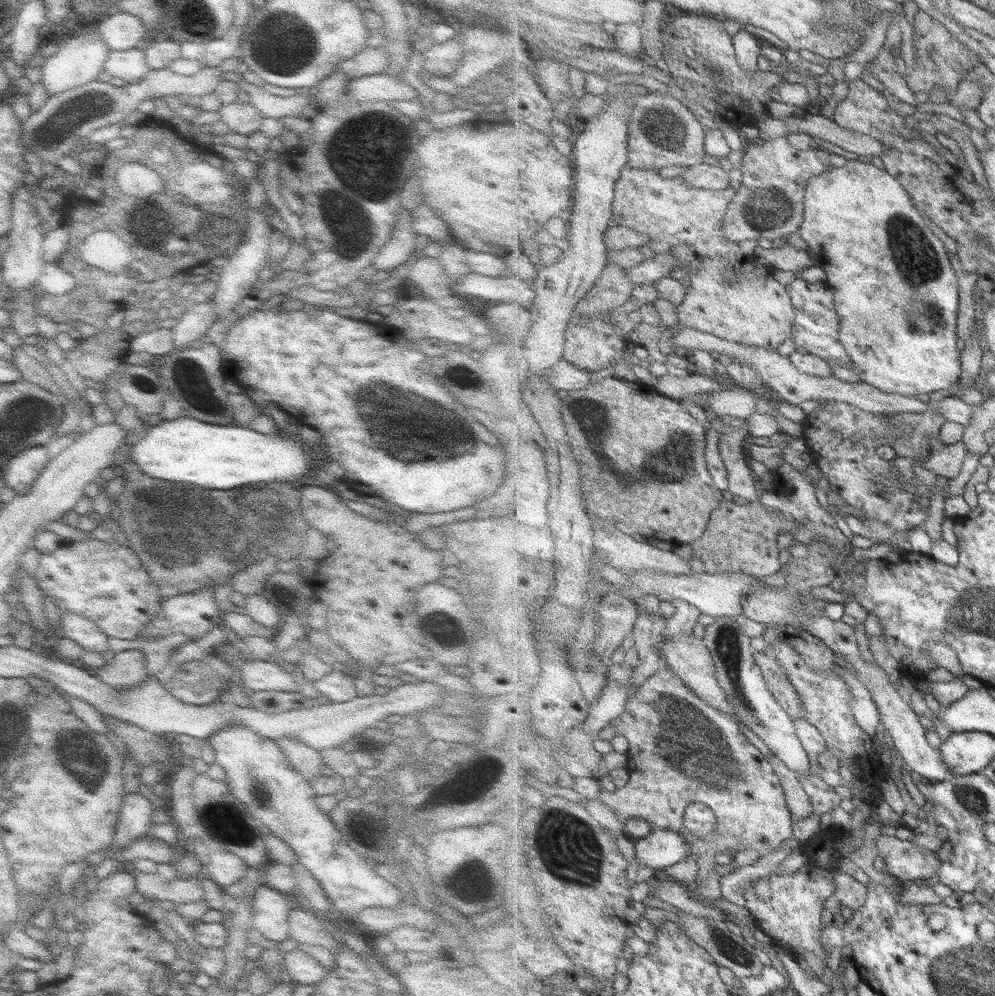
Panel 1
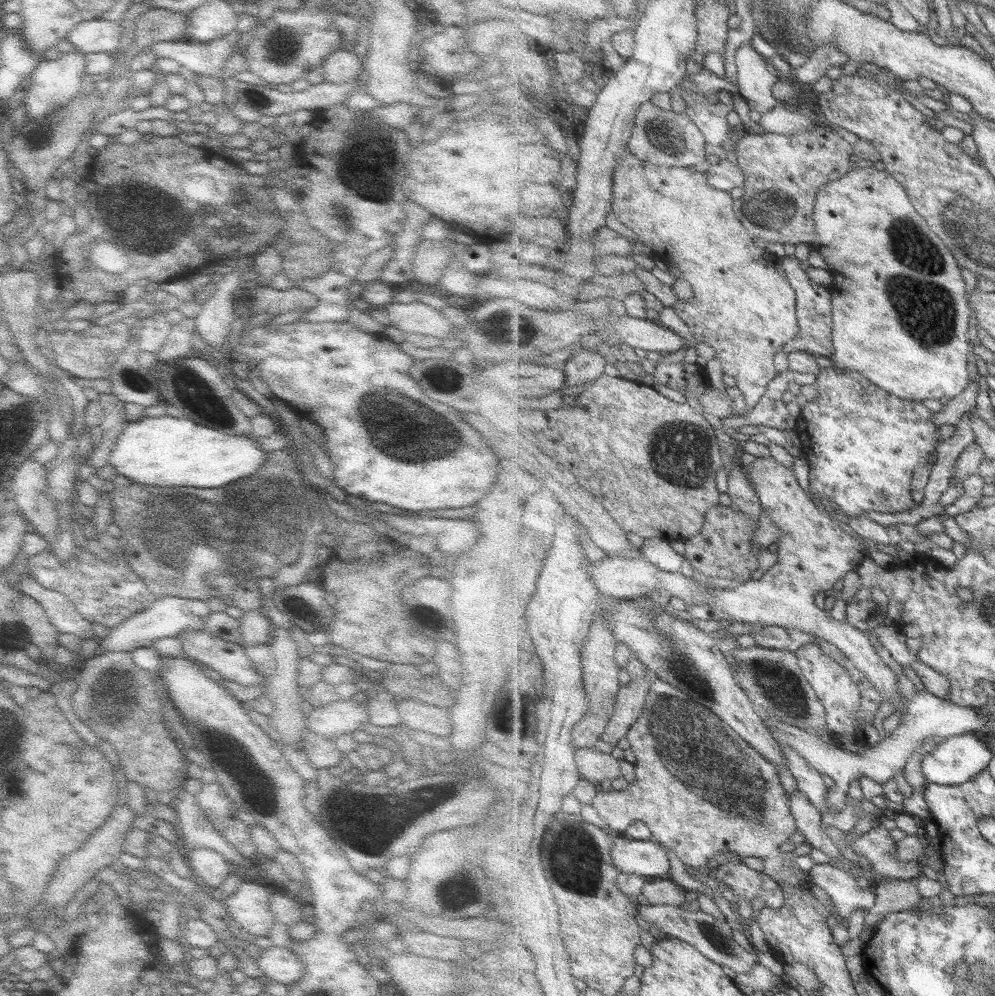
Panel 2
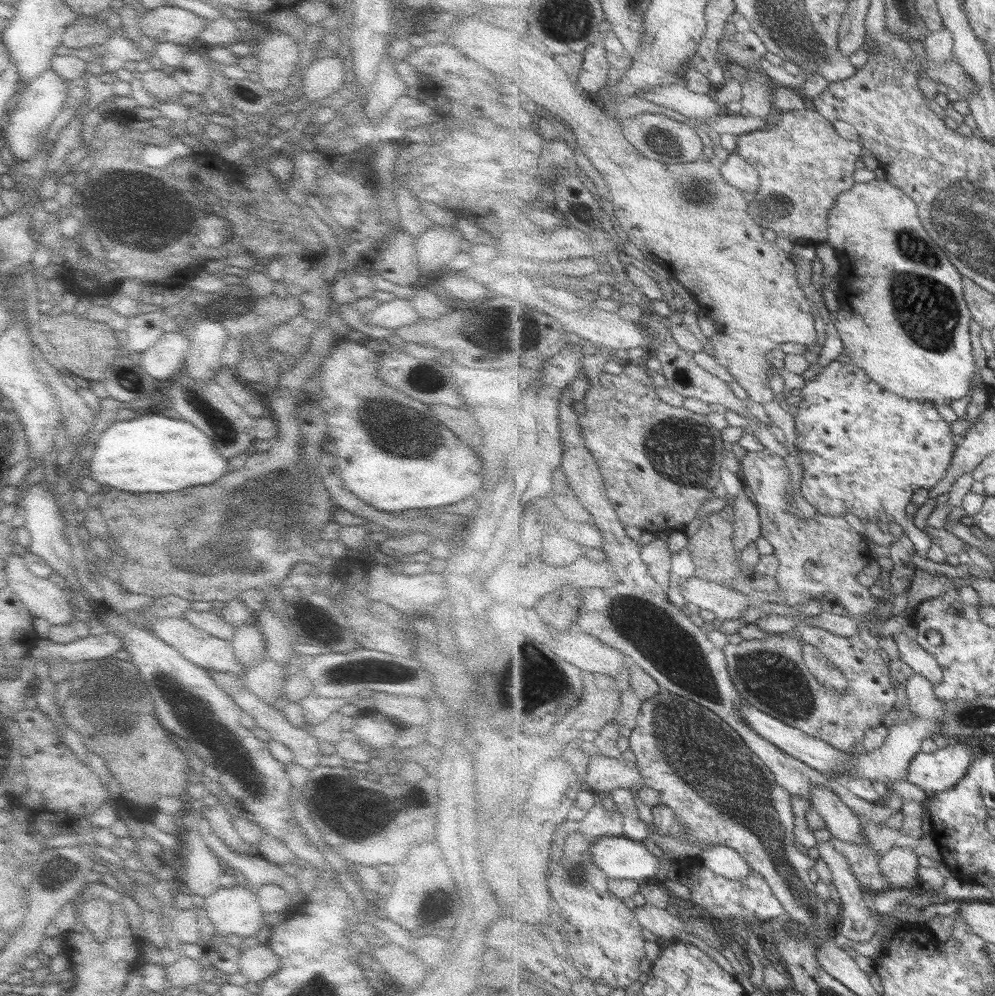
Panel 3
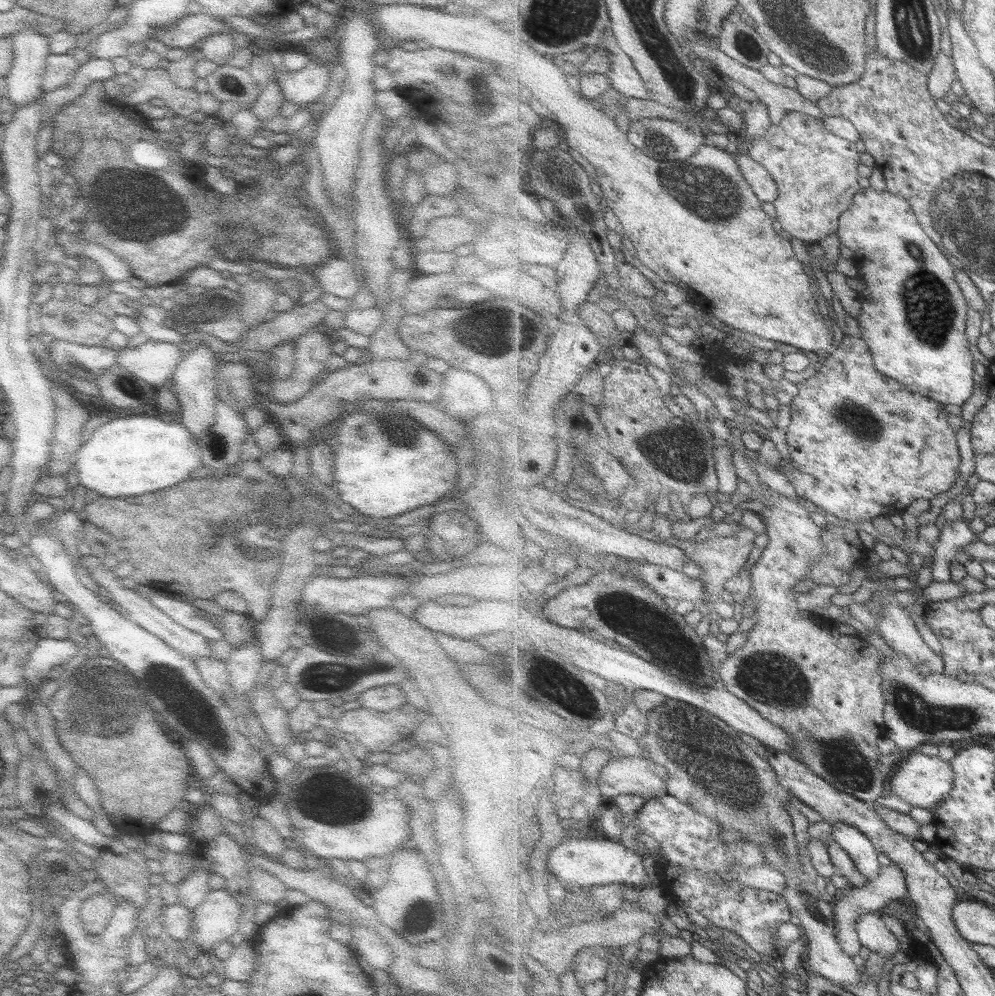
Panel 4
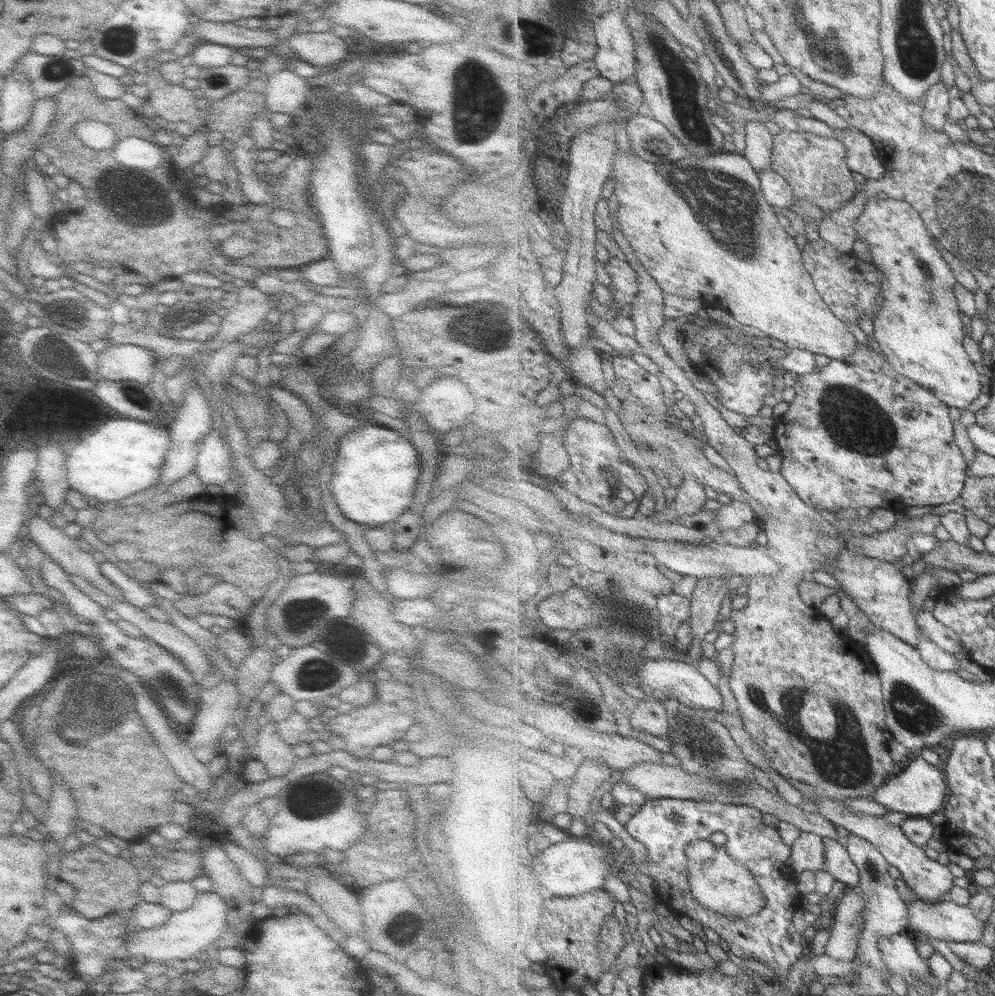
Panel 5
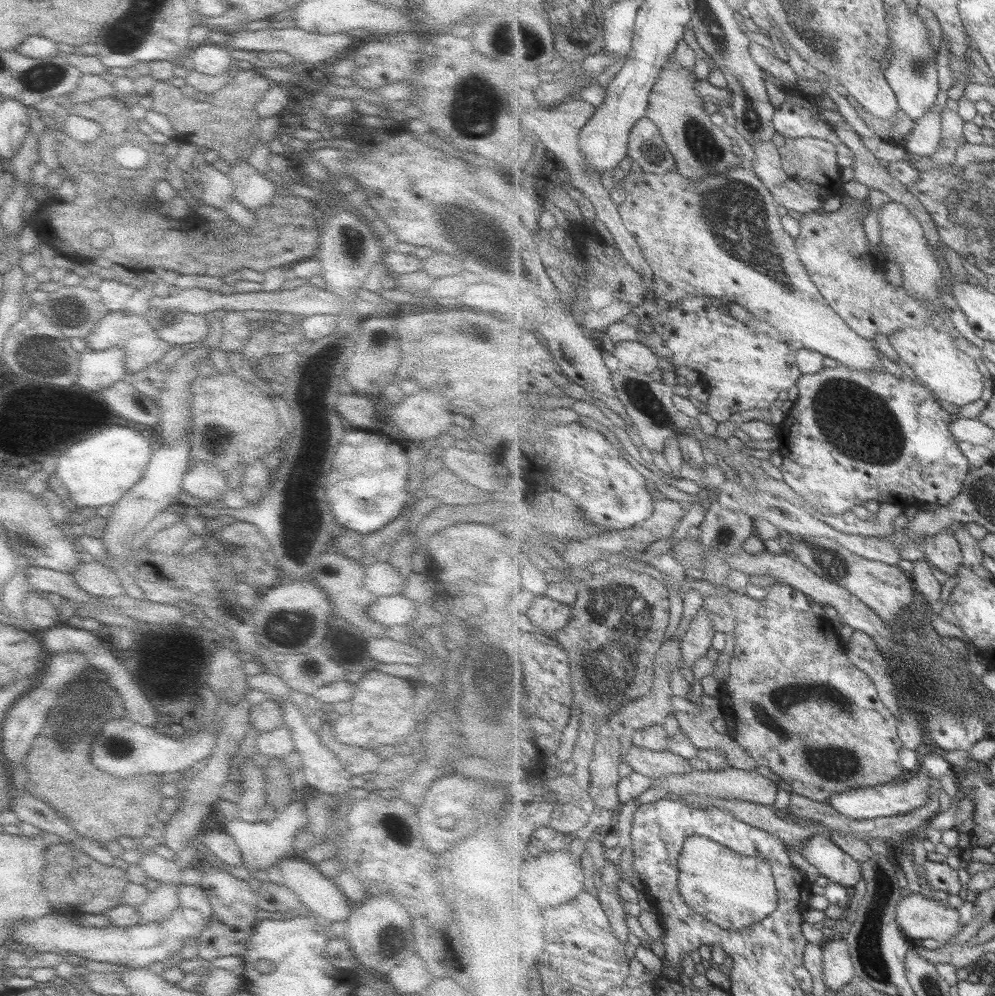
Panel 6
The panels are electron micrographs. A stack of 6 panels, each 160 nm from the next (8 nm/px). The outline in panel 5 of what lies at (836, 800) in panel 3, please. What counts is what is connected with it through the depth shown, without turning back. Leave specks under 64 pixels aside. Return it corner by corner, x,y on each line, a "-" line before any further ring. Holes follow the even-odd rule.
852,833
845,837
843,842
852,854
853,863
860,870
860,885
857,890
861,890
863,905
865,905
863,932
859,934
859,950
857,950
856,959
860,965
864,964
884,972
884,970
888,970
888,966
879,950
879,941
887,939
887,937
909,933
911,926
909,906
901,900
901,894
897,890
897,880
889,874
889,868
891,868
889,862
874,844

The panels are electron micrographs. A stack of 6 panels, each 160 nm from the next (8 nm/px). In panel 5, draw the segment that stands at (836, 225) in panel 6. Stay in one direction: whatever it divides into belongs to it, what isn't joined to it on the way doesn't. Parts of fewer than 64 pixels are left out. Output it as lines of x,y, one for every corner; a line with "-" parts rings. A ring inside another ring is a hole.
819,238
816,241
809,241
803,246
802,258
809,274
812,274
816,289
837,318
843,319
847,324
859,326
860,318
864,316
875,318
886,300
882,297
882,286
879,282
867,282
861,271
842,263
844,262
842,258
848,253
853,255
852,252
839,250
830,242

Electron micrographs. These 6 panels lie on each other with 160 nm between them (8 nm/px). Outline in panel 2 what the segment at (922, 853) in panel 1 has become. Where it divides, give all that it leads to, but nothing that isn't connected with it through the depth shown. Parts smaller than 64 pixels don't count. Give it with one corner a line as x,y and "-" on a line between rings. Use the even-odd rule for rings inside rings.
871,825
850,844
858,857
863,857
869,862
875,875
897,881
910,881
912,878
919,878
923,861
899,863
895,859
897,843
891,838
889,830
880,825

